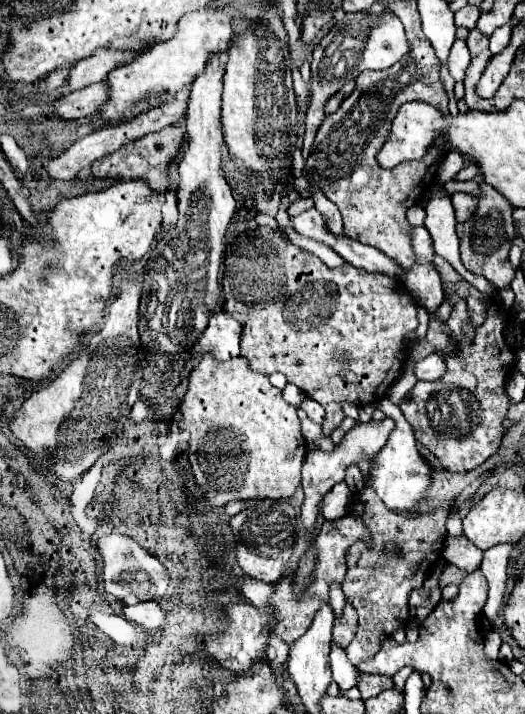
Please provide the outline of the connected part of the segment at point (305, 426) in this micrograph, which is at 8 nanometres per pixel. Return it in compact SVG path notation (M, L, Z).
M303 419L303 421L301 421L301 431L303 431L303 437L305 437L307 441L319 439L319 435L321 435L321 427L319 427L317 423L313 423L311 419Z

